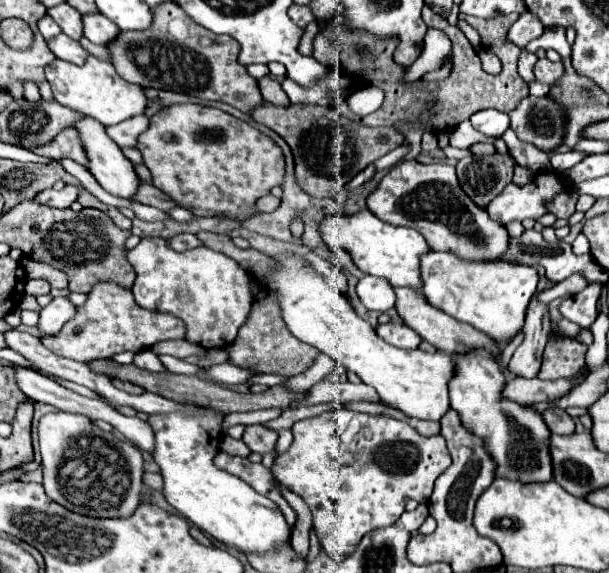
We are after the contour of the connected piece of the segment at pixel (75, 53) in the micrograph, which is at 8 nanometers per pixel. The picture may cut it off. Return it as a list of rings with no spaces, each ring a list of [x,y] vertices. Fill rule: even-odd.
[[[58,34],[58,36],[50,38],[50,40],[46,40],[46,44],[48,44],[50,52],[56,58],[72,62],[76,66],[82,66],[84,60],[86,60],[86,56],[88,56],[88,52],[76,40],[70,40],[66,34]]]

